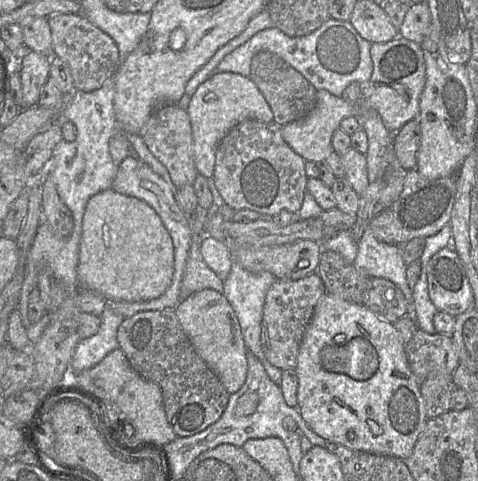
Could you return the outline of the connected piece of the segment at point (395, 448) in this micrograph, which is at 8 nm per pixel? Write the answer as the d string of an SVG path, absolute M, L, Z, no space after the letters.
M325 293L315 307L297 356L297 408L310 429L327 442L373 454L405 460L413 452L428 417L420 383L410 370L405 343L386 320L362 304Z

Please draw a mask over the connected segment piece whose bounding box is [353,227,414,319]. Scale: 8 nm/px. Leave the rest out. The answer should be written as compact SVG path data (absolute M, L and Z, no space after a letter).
M367 227L358 242L353 265L370 277L379 277L394 283L409 304L409 313L406 316L414 319L412 289L406 279L407 265L403 261L402 246L379 241Z

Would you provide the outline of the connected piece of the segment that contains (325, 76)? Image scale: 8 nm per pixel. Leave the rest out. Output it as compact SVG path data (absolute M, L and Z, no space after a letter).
M329 18L314 32L299 37L286 35L272 27L256 33L252 38L225 56L215 73L232 72L250 76L252 58L260 51L276 54L301 73L317 90L325 89L341 97L344 89L352 82L366 84L373 71L370 55L371 44L360 36L350 21Z

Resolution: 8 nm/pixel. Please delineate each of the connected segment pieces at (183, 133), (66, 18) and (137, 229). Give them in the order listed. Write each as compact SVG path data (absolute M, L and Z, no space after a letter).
M178 104L158 108L149 117L140 135L154 157L167 168L177 188L193 186L198 171L194 162L192 126L187 110Z
M58 14L47 19L52 36L53 56L69 64L74 89L91 92L101 88L120 66L120 54L115 41L82 14Z
M107 189L87 202L82 222L82 235L77 265L77 278L82 289L102 295L107 300L126 302L149 301L160 297L171 285L174 275L173 242L158 214L141 199Z

